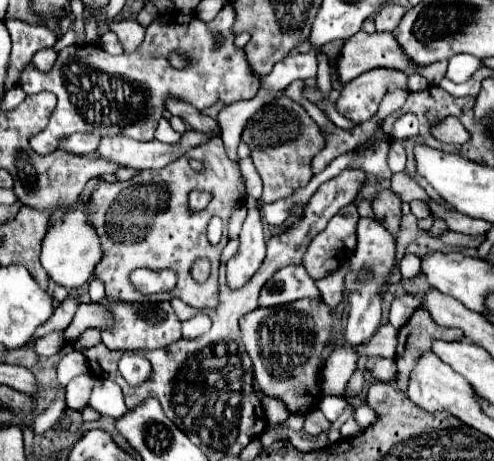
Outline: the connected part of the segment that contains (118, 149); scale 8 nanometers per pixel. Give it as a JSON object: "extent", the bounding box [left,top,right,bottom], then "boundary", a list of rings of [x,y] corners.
{"extent":[99,129,217,169],"boundary":[[[189,129],[181,135],[179,143],[167,145],[155,139],[141,143],[135,139],[127,139],[123,135],[105,135],[99,145],[99,155],[133,169],[163,169],[173,159],[179,159],[179,155],[191,151],[191,147],[207,143],[207,139],[213,137],[217,137],[217,133],[201,133]]]}

